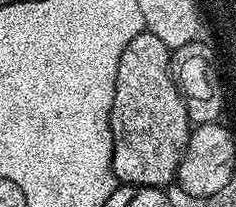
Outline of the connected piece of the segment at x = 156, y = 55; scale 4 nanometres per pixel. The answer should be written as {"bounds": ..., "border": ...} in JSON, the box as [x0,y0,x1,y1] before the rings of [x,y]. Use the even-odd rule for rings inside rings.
{"bounds":[109,32,191,188],"border":[[[142,32],[139,36],[132,38],[127,44],[123,56],[119,56],[119,68],[115,76],[115,96],[113,97],[113,107],[109,113],[109,131],[113,134],[113,177],[118,183],[126,186],[155,186],[165,188],[168,187],[168,182],[172,183],[177,177],[177,170],[181,167],[181,157],[185,154],[185,145],[189,139],[191,123],[185,102],[182,100],[180,92],[177,91],[177,81],[174,80],[173,73],[169,67],[170,61],[171,52],[167,48],[167,44],[163,44],[163,40],[159,40],[159,36],[148,32]]]}

